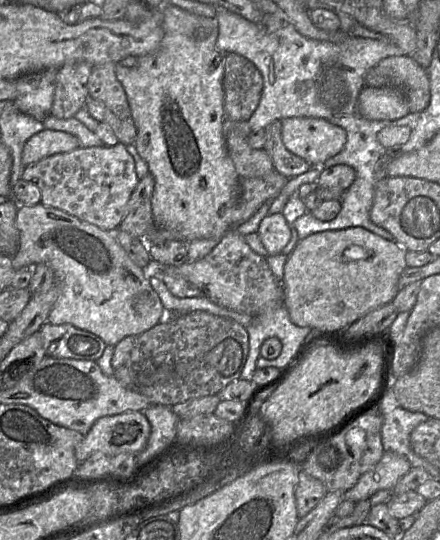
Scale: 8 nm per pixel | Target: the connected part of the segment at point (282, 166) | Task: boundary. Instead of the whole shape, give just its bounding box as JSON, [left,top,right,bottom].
[264,120,312,178]

